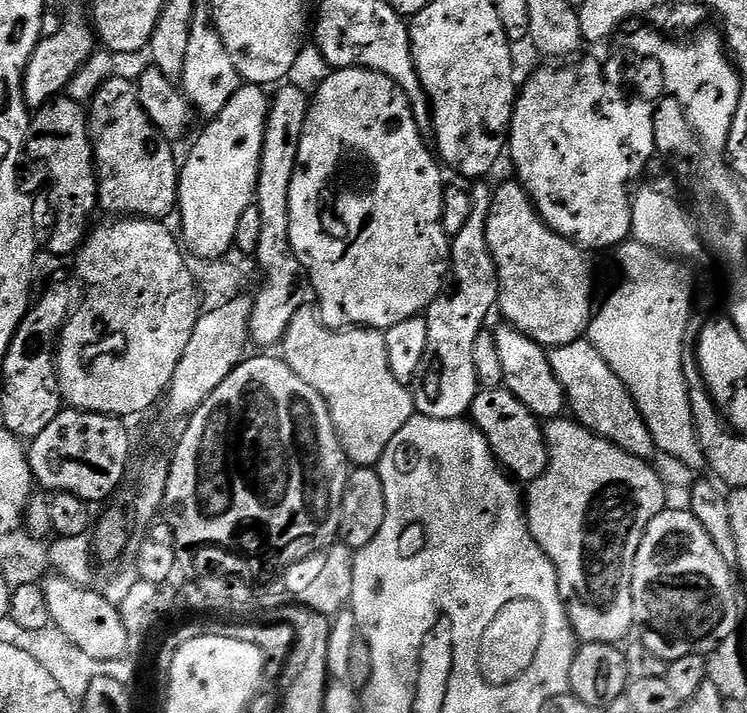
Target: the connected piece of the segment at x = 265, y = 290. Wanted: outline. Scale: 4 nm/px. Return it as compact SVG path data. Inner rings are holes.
M300 88L282 89L277 96L271 97L268 125L264 131L260 177L256 183L254 201L258 214L262 214L262 235L258 237L254 259L262 276L264 272L264 285L260 293L255 293L252 321L248 327L251 343L261 344L264 350L271 349L268 348L271 344L279 345L283 341L294 314L305 307L304 295L310 292L304 267L298 254L294 254L294 246L290 242L290 182L294 178L298 146L304 133L309 107L309 93L304 93Z

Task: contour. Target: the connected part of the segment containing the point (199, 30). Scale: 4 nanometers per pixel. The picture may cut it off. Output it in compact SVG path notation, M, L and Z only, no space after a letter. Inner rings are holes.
M200 6L196 10L196 18L190 34L190 46L186 50L186 66L184 67L184 78L182 91L188 98L197 113L200 112L204 118L214 118L234 98L234 94L242 87L242 79L222 38L210 23L210 12L207 7Z

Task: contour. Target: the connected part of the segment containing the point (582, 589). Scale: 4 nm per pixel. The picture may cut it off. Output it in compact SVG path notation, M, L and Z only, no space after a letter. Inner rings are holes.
M557 418L547 421L543 425L544 440L548 444L548 465L546 470L537 480L531 481L526 488L526 519L528 529L538 546L548 555L550 562L556 568L558 574L558 586L560 596L564 599L564 609L568 612L568 621L572 624L572 630L585 644L616 644L629 631L634 628L634 594L632 593L632 575L634 574L634 558L638 554L638 546L654 518L659 512L665 511L664 484L660 476L651 468L647 459L630 454L622 450L618 445L612 444L606 438L594 434L589 428L583 428L572 418Z

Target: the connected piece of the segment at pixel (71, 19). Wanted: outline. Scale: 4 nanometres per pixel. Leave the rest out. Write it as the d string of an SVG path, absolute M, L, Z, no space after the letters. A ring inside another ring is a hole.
M72 8L60 21L60 29L52 35L45 35L37 44L34 54L28 60L24 71L24 101L29 109L39 110L49 100L59 97L68 87L72 77L97 51L98 40L89 17Z

